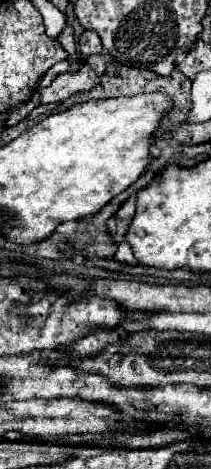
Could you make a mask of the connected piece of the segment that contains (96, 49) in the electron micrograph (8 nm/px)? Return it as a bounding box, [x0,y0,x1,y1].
[80,31,102,59]

